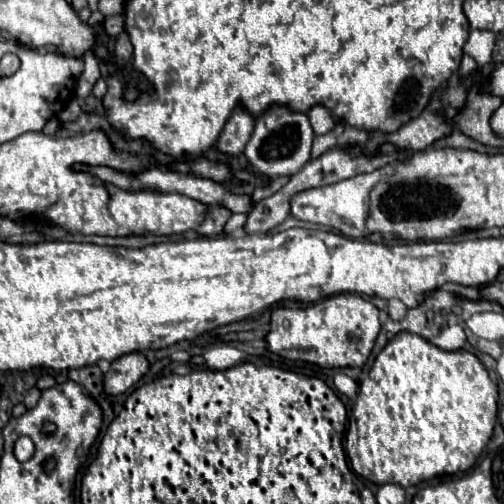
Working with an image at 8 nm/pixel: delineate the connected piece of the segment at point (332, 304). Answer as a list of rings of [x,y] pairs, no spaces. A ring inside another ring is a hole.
[[[352,293],[332,295],[308,307],[282,307],[272,313],[272,325],[266,341],[272,353],[294,361],[308,361],[328,369],[362,367],[380,333],[378,313],[376,305]]]

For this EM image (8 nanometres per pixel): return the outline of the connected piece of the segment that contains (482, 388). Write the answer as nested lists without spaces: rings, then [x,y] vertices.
[[[402,331],[400,335],[396,335],[378,353],[378,357],[376,357],[376,361],[374,361],[374,365],[372,365],[372,369],[368,373],[368,379],[364,379],[362,385],[360,385],[356,403],[352,407],[351,421],[349,421],[346,431],[345,450],[351,469],[363,479],[372,481],[372,483],[376,483],[378,486],[386,485],[386,483],[396,483],[396,485],[402,485],[402,487],[410,487],[410,485],[416,485],[420,481],[430,481],[434,477],[454,475],[454,473],[472,469],[474,463],[476,463],[476,459],[482,453],[482,449],[486,447],[486,443],[492,437],[492,431],[494,431],[494,426],[497,422],[497,415],[498,387],[496,387],[496,383],[492,383],[486,367],[478,361],[476,355],[472,355],[470,351],[464,351],[464,349],[460,349],[460,351],[444,351],[444,349],[432,345],[430,341],[426,341],[420,335],[412,335],[408,331]]]

